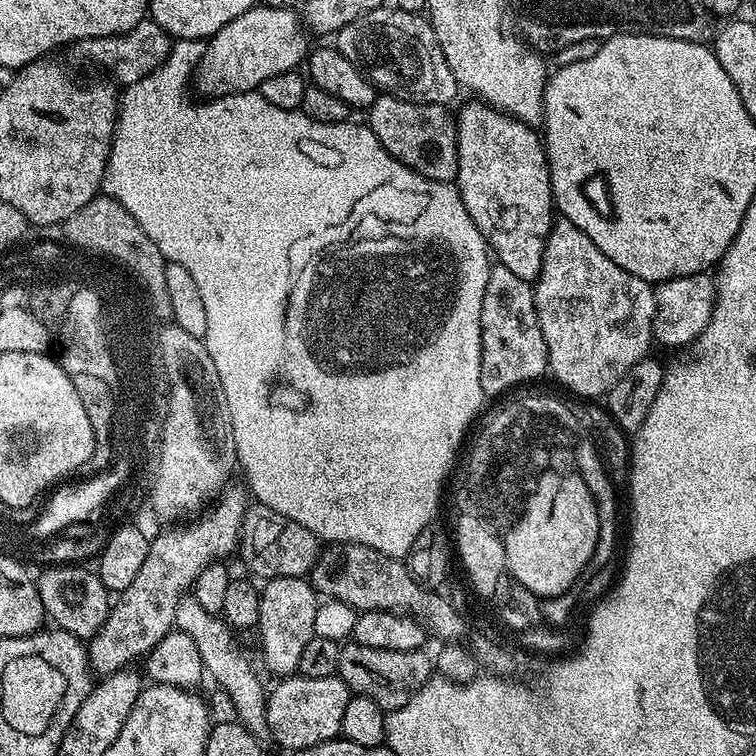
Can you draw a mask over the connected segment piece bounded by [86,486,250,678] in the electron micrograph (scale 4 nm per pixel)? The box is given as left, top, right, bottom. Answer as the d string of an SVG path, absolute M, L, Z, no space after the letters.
M235 486L225 488L220 493L218 502L211 505L212 513L209 516L201 515L199 517L201 520L197 524L184 522L176 526L181 528L176 528L173 532L164 532L161 536L151 537L146 562L142 562L134 582L130 582L130 586L126 586L126 590L119 593L117 600L120 601L117 604L115 601L109 607L106 622L102 624L98 634L94 634L91 640L87 641L88 666L97 677L112 676L115 672L127 669L131 665L128 664L131 660L139 661L147 657L148 653L158 646L158 642L162 642L162 638L166 638L166 634L173 631L176 622L174 610L178 610L178 602L191 589L198 574L202 574L207 564L223 561L228 558L224 556L230 555L231 552L233 555L237 551L240 543L240 527L244 521L244 514L250 507L249 493L243 487L240 488Z

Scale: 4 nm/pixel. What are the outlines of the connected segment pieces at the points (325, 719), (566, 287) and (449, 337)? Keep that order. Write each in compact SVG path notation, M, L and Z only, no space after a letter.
M293 674L281 679L276 689L267 693L266 722L268 736L276 739L289 753L296 753L303 748L313 748L325 744L328 740L340 736L342 713L346 710L349 690L339 675L326 678L306 678Z
M560 218L553 223L546 242L546 250L542 254L542 270L534 282L534 291L538 322L542 326L542 338L546 338L548 366L551 375L556 375L557 382L565 384L570 391L577 392L580 396L603 397L612 389L614 382L618 382L618 378L622 378L622 374L626 374L626 370L630 370L630 366L634 366L649 355L648 347L654 344L652 327L655 324L655 294L653 285L647 280L622 270L622 266L616 265L615 262L610 262L610 258L606 258L606 254L602 254L602 250L598 250L598 246L594 246L594 242L590 242L590 238L586 238L586 234L582 234L582 230L578 230L578 226L574 226L574 222Z
M171 59L163 60L160 67L154 69L146 78L138 78L138 82L127 85L118 96L118 115L116 118L116 130L112 133L112 149L108 155L108 168L104 171L103 195L113 196L142 226L146 238L162 250L165 260L169 264L177 264L194 277L194 283L202 293L202 302L206 305L207 320L206 334L202 337L210 358L214 358L214 370L218 370L218 378L222 382L222 390L226 394L226 406L230 406L230 422L234 434L234 446L239 467L244 468L244 476L248 479L246 488L259 503L265 504L270 510L290 518L290 522L298 522L298 526L306 526L321 541L332 544L361 544L370 546L387 556L397 558L407 557L414 546L414 538L422 534L433 523L436 511L440 508L440 491L444 488L444 479L456 460L456 451L464 440L464 431L468 423L476 416L476 411L486 403L486 397L482 390L482 366L480 365L480 343L482 342L482 300L486 298L486 282L490 267L490 249L487 242L482 238L478 226L474 226L474 218L466 214L466 206L460 197L460 190L452 182L438 182L418 174L407 168L398 158L394 158L378 142L378 138L372 133L367 123L352 124L323 124L314 122L302 111L282 110L266 102L266 98L260 96L259 91L243 92L233 96L217 96L205 99L204 104L195 104L188 97L190 92L190 76L184 73L180 64L172 64Z

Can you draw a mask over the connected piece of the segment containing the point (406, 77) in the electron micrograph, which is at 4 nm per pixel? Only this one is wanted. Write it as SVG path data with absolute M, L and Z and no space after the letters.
M383 6L362 14L362 18L354 18L342 30L335 33L334 46L354 66L358 66L360 73L371 82L381 93L397 96L410 102L419 104L451 105L451 100L458 93L458 85L450 66L446 66L446 58L440 49L438 38L434 34L432 25L423 15L407 12L395 6Z

